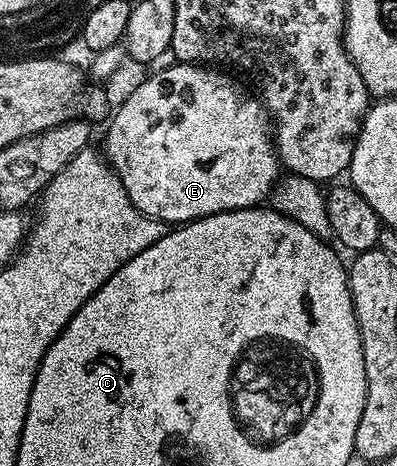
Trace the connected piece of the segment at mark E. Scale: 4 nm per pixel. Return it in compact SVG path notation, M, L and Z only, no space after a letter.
M174 63L165 69L150 72L150 77L146 81L141 81L125 98L121 101L121 106L112 110L108 118L107 126L109 130L105 133L105 146L103 152L105 160L119 175L131 203L143 211L143 215L153 217L157 221L166 223L184 223L187 221L198 221L201 217L209 217L212 213L226 213L232 209L252 209L260 206L261 201L270 196L274 185L279 180L279 162L275 148L275 137L271 132L270 122L264 105L252 92L248 93L237 81L232 81L228 77L228 72L217 67L206 67L203 65L187 65L184 63Z

